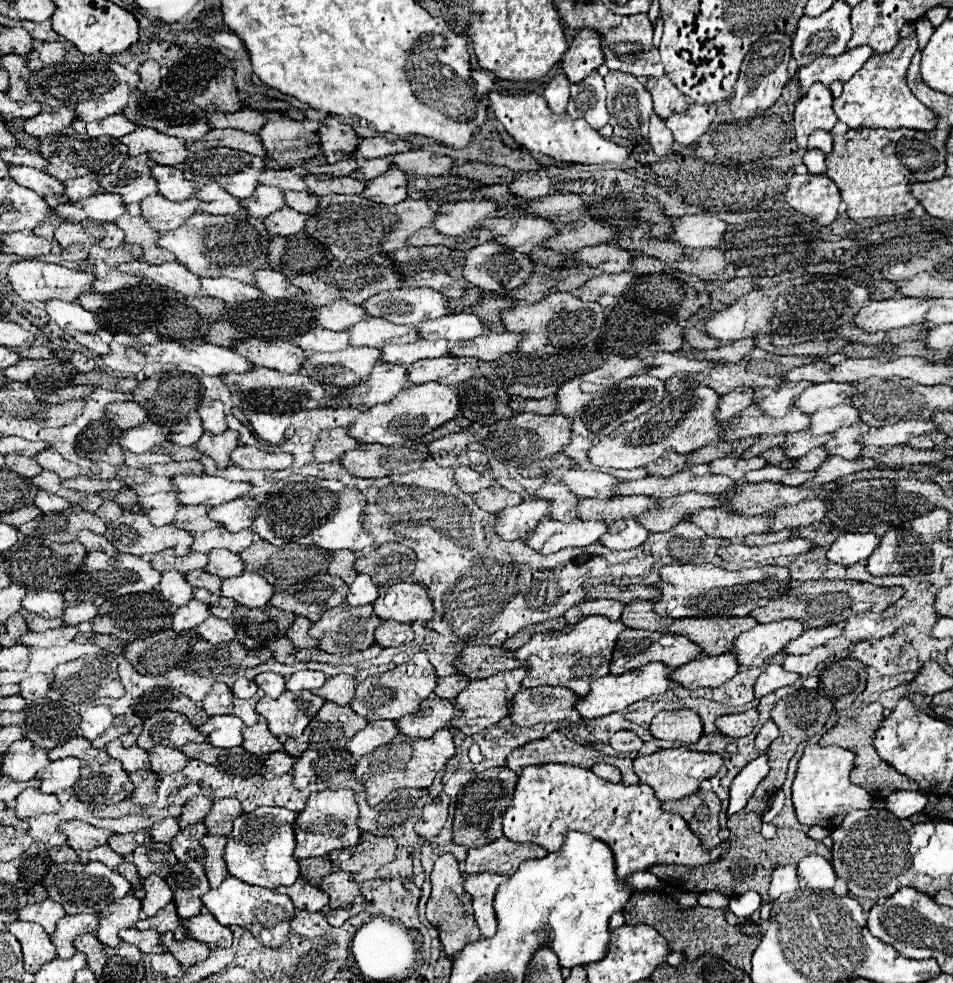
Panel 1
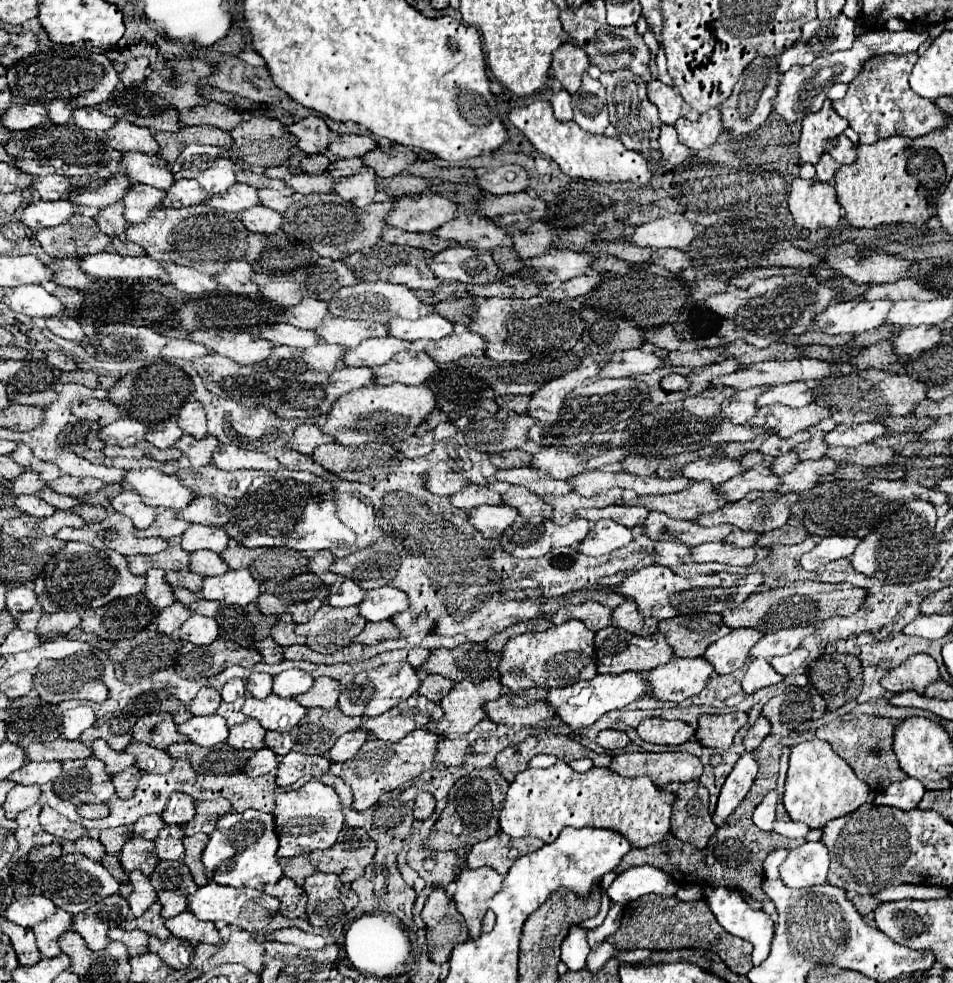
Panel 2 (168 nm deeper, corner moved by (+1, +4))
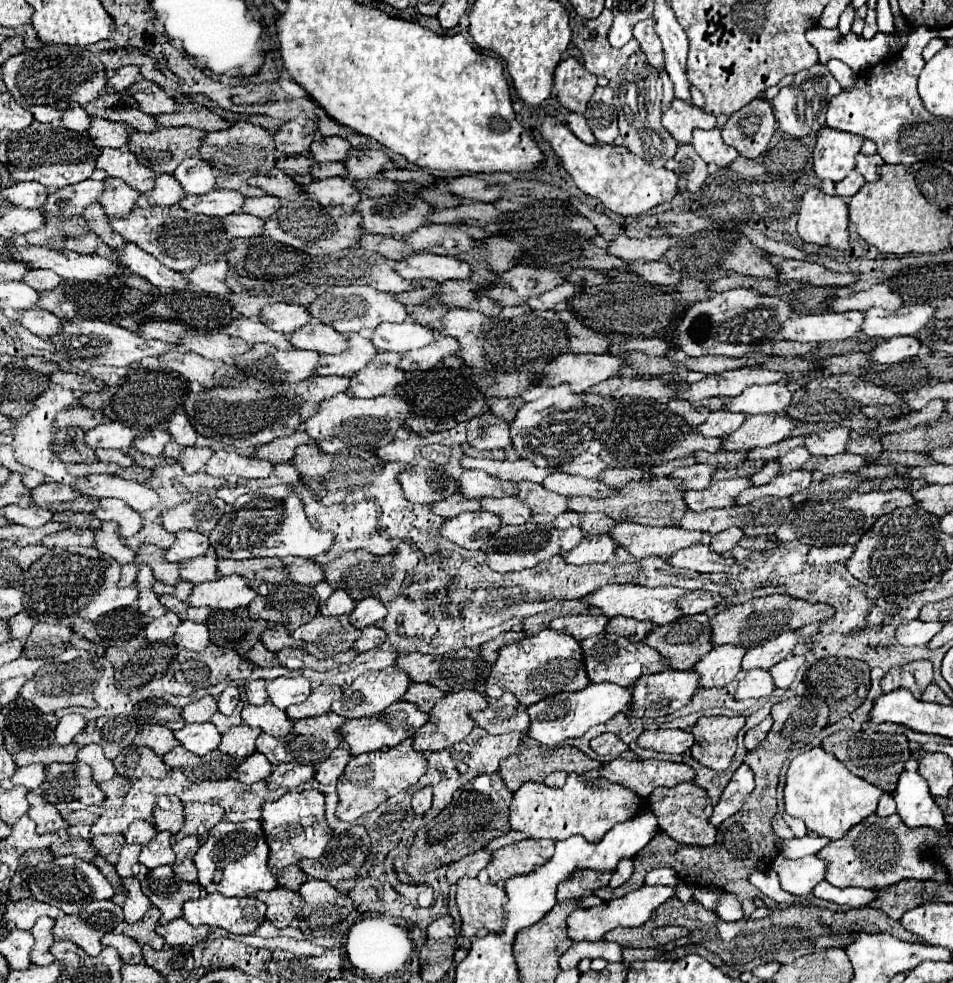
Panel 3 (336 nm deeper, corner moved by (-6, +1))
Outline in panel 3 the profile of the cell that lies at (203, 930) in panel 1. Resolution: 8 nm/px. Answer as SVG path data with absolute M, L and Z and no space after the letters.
M179 917L167 925L159 925L155 931L157 931L157 935L161 935L165 939L167 945L175 947L175 945L197 945L197 943L205 941L211 927L207 927L207 925L193 927Z

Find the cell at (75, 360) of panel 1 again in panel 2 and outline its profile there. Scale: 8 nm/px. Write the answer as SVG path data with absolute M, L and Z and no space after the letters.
M54 350L54 352L46 352L46 362L56 366L58 370L76 370L76 362L72 358L68 358L62 350Z

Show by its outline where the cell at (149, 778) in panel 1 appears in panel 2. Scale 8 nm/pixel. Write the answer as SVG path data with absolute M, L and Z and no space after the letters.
M130 766L130 768L126 768L126 770L118 772L118 774L114 774L112 782L116 786L116 796L118 798L132 798L134 792L136 792L136 784L138 784L138 780L140 780L142 774L144 772L140 768L134 768L134 766Z

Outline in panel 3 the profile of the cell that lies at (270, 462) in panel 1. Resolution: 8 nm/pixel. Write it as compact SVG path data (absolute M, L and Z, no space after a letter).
M219 449L211 455L205 469L211 477L227 477L227 475L239 475L245 479L257 479L257 477L269 477L273 471L273 465L269 461L243 457L235 451Z

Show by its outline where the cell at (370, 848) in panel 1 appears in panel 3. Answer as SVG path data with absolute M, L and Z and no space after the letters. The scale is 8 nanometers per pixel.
M353 825L349 827L349 831L343 831L339 835L333 835L331 841L327 843L323 855L319 859L303 859L299 863L301 871L307 875L307 877L313 877L313 879L321 879L321 881L327 881L331 883L335 889L339 889L341 893L347 893L349 889L353 889L355 885L355 877L357 877L357 871L359 867L363 865L367 853L369 853L369 847L371 847L371 839L365 831L363 825Z

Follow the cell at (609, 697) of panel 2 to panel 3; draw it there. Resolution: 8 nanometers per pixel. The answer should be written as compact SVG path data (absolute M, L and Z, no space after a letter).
M591 683L589 687L575 693L557 693L529 707L531 729L527 729L527 735L545 747L557 747L567 739L577 739L585 735L591 727L609 721L619 711L627 711L629 701L631 691L611 683Z

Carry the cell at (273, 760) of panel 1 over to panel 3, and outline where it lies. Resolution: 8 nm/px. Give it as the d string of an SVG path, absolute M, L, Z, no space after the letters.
M253 753L237 767L237 781L247 783L247 785L251 785L255 781L265 781L271 775L271 769L273 767L265 755Z

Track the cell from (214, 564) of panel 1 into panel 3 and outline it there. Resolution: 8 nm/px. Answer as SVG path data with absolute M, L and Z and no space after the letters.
M207 553L203 557L179 561L179 577L183 581L193 583L193 585L203 583L203 581L215 581L215 579L219 579L217 557L213 553Z

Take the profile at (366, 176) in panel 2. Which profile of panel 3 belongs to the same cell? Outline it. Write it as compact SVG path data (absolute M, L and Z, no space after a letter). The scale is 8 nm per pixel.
M329 177L329 179L317 179L309 185L303 185L303 191L307 193L309 199L317 201L321 207L343 207L343 209L353 209L359 201L361 195L355 191L351 181L341 179L341 177Z

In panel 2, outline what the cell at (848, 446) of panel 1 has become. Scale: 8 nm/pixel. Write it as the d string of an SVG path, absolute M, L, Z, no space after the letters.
M818 430L808 442L802 442L796 448L796 452L800 454L800 460L808 460L808 458L818 460L818 458L824 458L826 450L828 450L828 444L824 444L824 436L826 436L826 432Z

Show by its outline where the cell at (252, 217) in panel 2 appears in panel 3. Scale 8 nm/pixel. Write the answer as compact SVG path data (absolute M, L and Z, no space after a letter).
M233 213L223 217L221 227L231 237L253 237L263 233L263 221L255 215L245 215L245 213Z

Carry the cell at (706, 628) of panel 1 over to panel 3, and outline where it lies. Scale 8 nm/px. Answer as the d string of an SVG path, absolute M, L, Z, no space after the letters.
M705 613L679 617L669 625L655 627L643 643L669 659L671 669L687 671L713 649L709 617Z

